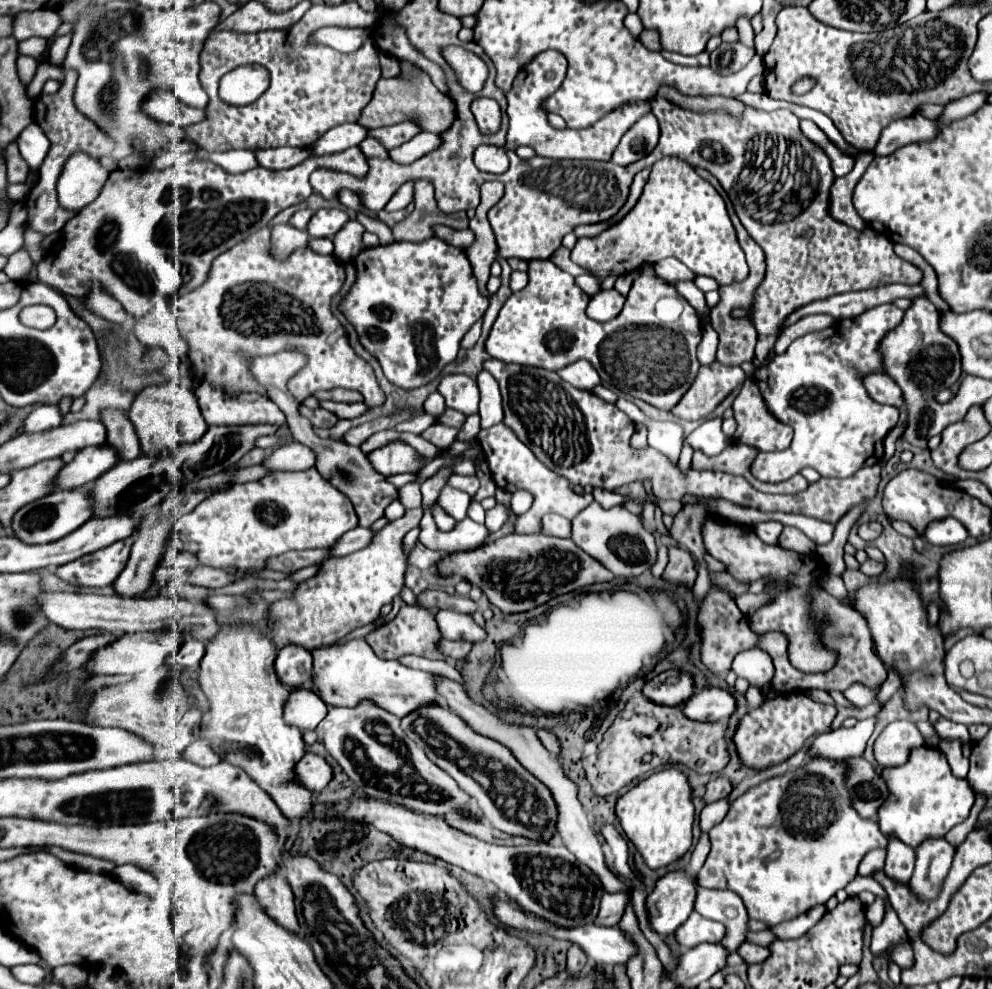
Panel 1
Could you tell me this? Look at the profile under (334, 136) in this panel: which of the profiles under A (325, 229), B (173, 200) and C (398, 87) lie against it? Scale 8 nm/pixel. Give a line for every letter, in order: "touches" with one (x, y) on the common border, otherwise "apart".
A: apart
B: touches (334, 152)
C: touches (363, 124)

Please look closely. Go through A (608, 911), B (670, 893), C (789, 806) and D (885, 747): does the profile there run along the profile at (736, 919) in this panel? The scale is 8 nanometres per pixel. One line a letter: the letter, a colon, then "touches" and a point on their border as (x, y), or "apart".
A: apart
B: touches (695, 897)
C: touches (729, 890)
D: apart

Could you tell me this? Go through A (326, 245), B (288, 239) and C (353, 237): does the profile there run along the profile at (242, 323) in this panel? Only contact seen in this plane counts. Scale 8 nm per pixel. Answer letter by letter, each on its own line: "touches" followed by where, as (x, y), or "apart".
A: touches (317, 251)
B: touches (271, 247)
C: touches (337, 257)

